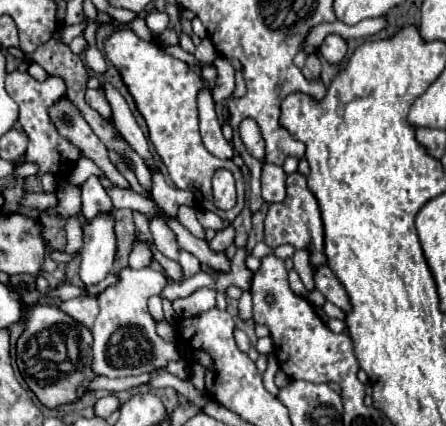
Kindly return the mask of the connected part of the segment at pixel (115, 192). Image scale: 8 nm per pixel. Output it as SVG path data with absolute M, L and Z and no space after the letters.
M112 186L108 190L108 196L112 198L114 206L116 208L130 208L130 210L138 210L142 212L146 218L152 218L152 214L156 214L156 204L148 198L144 198L142 194L134 192L134 190L122 190L122 188L116 188Z

